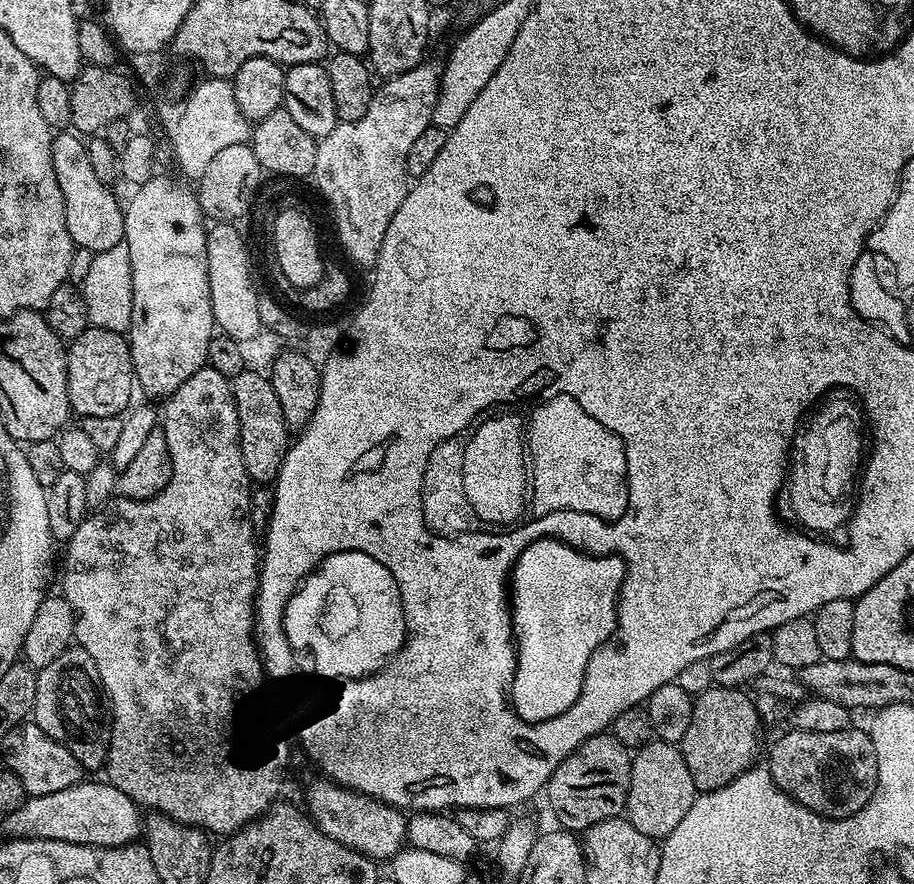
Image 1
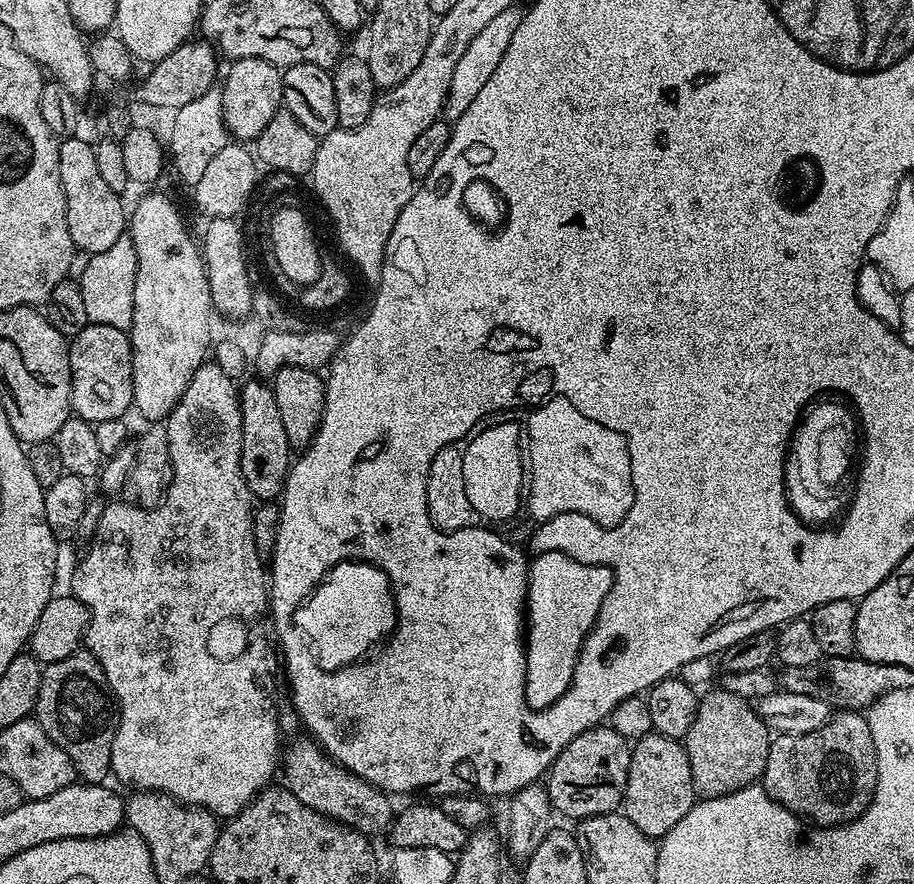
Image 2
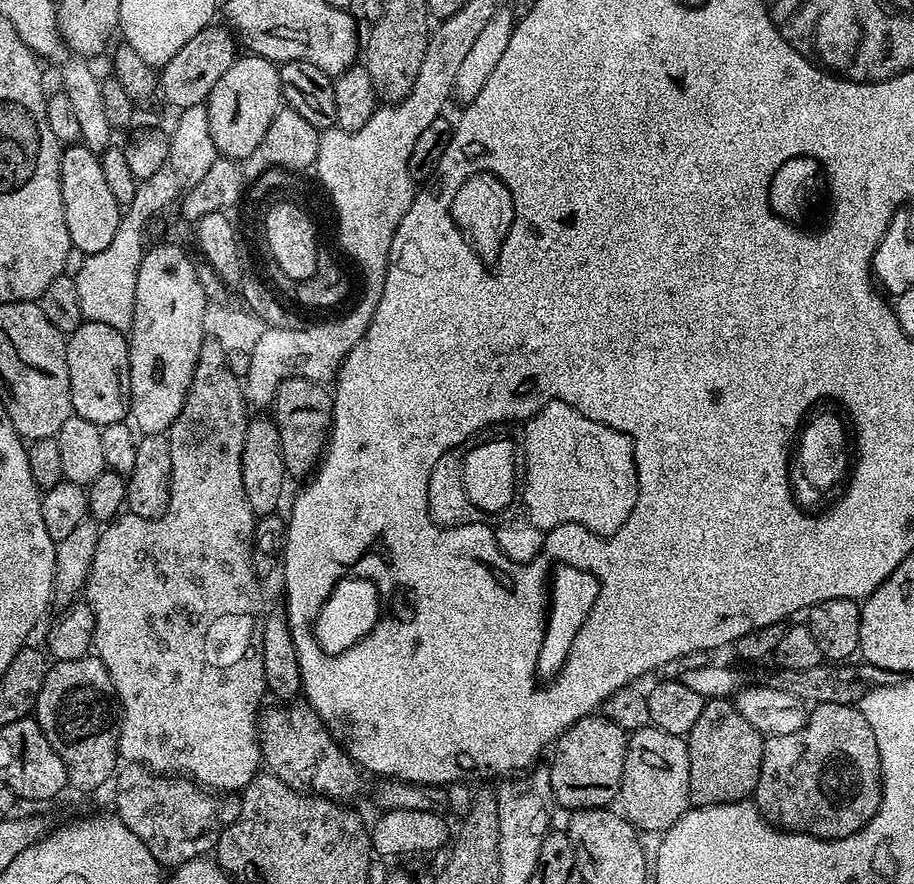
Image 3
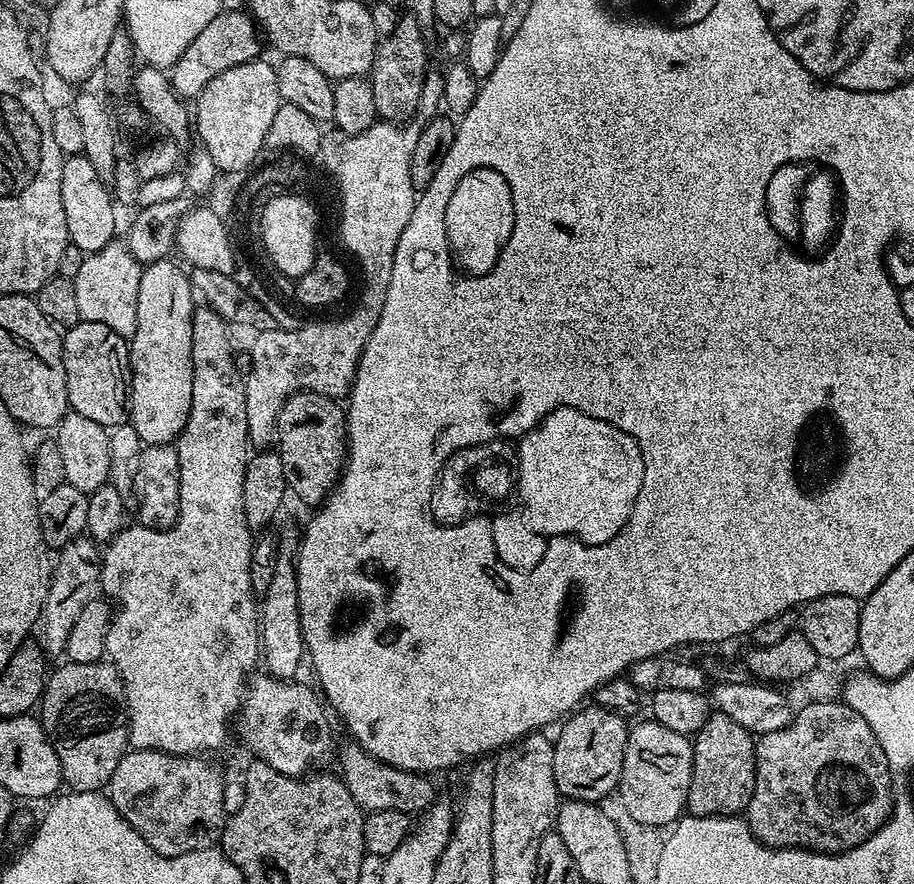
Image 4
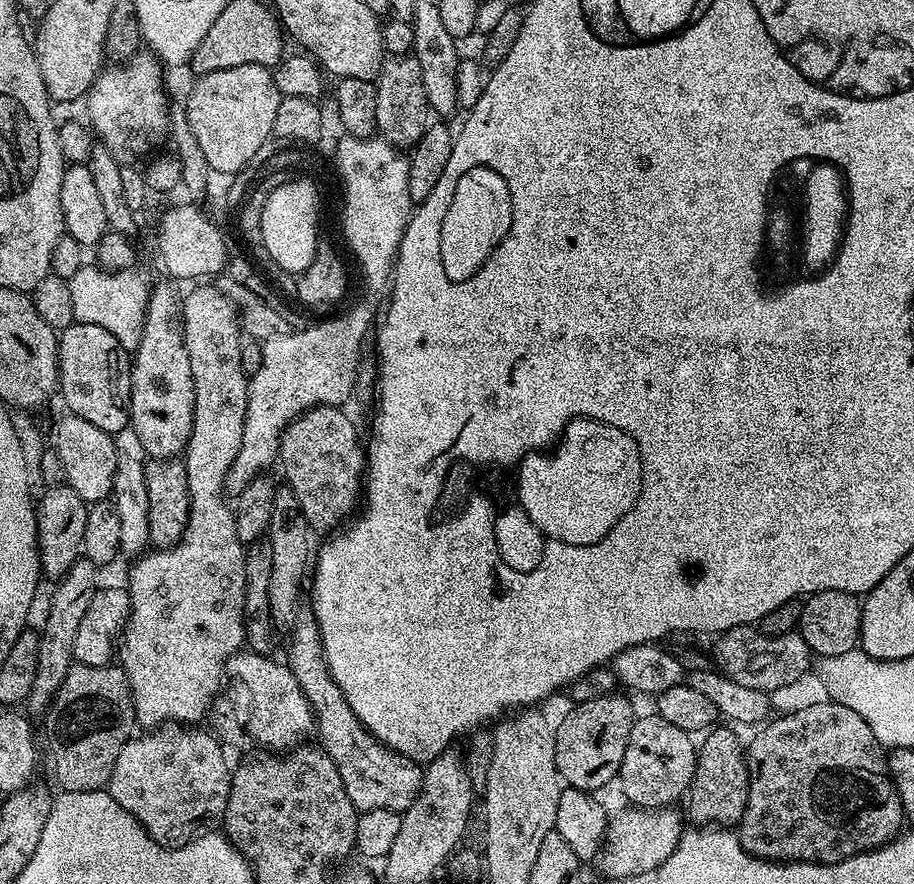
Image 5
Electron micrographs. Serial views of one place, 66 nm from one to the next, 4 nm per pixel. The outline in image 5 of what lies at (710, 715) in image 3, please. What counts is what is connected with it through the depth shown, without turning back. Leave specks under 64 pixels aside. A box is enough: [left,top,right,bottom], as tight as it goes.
[686,726,748,829]

